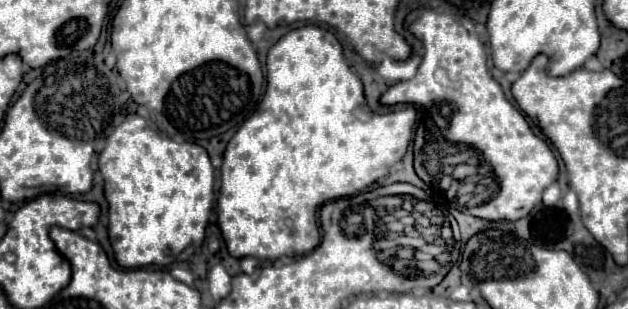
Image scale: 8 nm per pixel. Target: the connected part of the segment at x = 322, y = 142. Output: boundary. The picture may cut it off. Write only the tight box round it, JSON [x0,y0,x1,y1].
[218,26,416,262]

